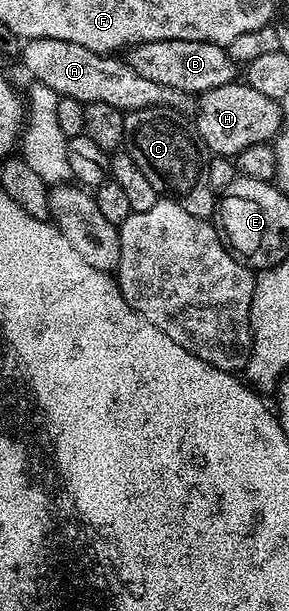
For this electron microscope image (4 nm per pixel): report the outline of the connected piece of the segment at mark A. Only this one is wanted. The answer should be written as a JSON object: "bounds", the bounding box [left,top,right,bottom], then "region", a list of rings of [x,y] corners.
{"bounds":[19,38,195,114],"region":[[[59,38],[30,40],[22,47],[19,57],[32,79],[51,87],[60,97],[70,96],[84,105],[107,102],[107,106],[115,106],[124,113],[140,108],[172,108],[174,112],[182,114],[194,111],[195,100],[190,93],[151,82],[151,78],[143,78],[143,74],[135,71],[124,59],[117,59],[121,58],[92,52],[87,50],[87,46]]]}

